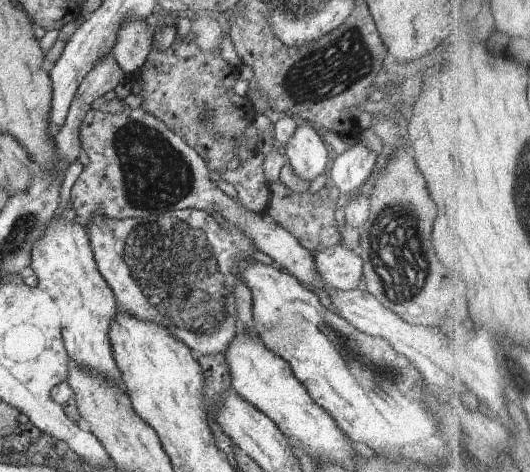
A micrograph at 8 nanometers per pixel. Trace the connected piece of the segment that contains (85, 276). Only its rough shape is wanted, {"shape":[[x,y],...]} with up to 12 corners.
{"shape":[[53,215],[33,243],[36,288],[60,311],[68,356],[122,386],[119,305],[86,227]]}

